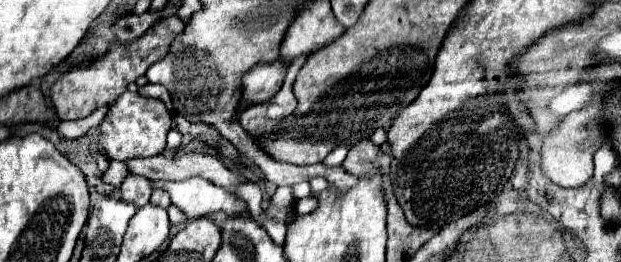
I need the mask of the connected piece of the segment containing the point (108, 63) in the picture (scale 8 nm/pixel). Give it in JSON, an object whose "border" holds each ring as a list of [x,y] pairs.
{"border":[[[167,17],[157,21],[147,29],[139,41],[131,41],[131,45],[115,45],[107,57],[99,57],[99,61],[93,61],[91,65],[83,69],[71,69],[71,73],[63,73],[49,89],[53,107],[57,111],[59,119],[83,119],[91,115],[95,109],[105,107],[119,97],[119,93],[127,91],[127,85],[137,81],[137,77],[145,75],[149,65],[163,59],[169,51],[173,39],[183,33],[183,21],[179,17]]]}

